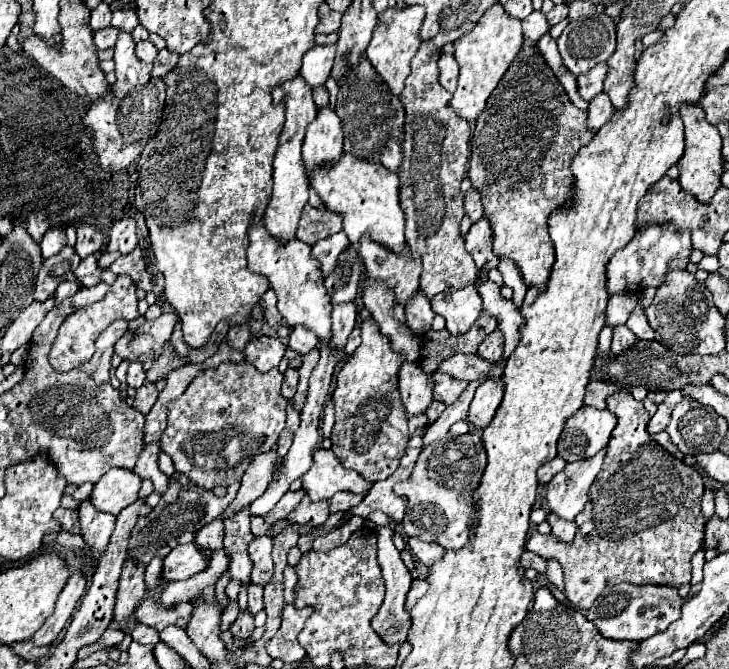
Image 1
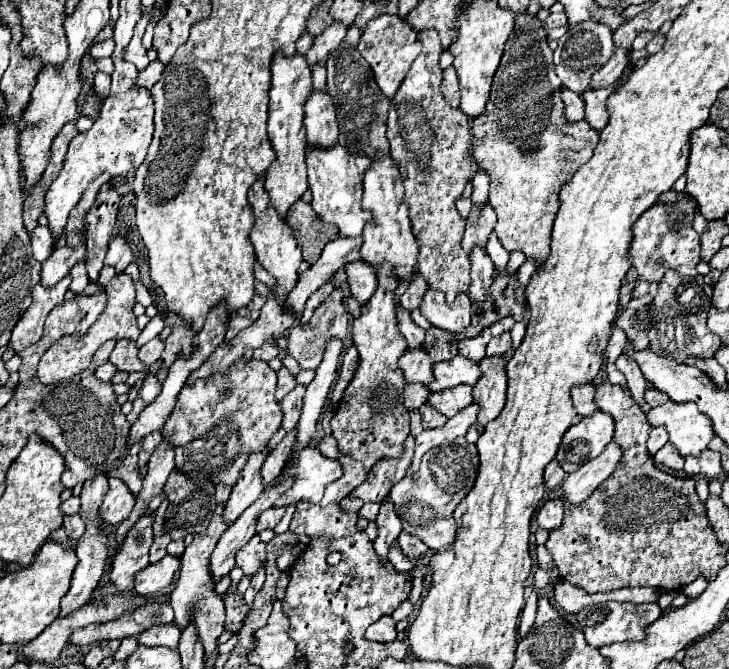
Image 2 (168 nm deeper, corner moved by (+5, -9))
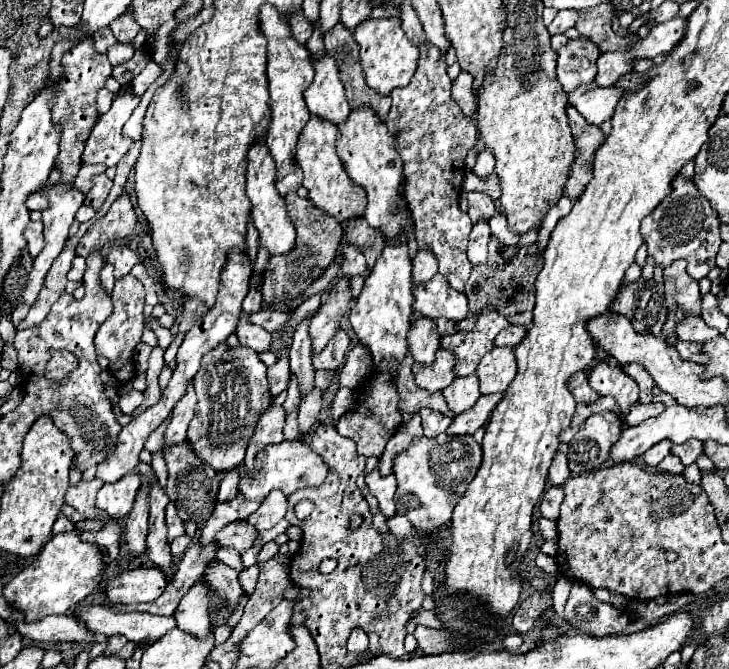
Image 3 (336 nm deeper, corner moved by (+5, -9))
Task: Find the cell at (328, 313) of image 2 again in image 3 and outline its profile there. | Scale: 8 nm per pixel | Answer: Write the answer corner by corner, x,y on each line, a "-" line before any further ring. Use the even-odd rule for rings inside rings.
339,329
339,333
335,333
335,337
329,341
327,349
323,349
319,357
313,357
313,367
315,369
339,369
345,363
349,343
351,343
349,335

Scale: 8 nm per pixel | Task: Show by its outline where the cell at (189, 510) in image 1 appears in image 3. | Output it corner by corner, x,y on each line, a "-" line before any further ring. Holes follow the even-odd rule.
187,441
181,445
165,445
163,455
167,461
167,469
169,469
169,481
167,481
165,493
169,495
171,501
175,501
179,517
185,523
189,519
193,519
195,523
203,525
207,521
207,517
211,517
211,513
217,505
217,491
219,491
223,473
219,475
211,465
207,465
203,459
199,459

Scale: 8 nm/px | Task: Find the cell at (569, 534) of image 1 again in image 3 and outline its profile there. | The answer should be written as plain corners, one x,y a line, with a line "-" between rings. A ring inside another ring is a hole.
549,487
541,499
541,515
547,519
557,521
559,519
559,505
563,501
563,489
561,487

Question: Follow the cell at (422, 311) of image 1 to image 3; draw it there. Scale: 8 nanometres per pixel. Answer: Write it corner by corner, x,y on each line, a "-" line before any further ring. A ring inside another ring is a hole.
421,249
413,257
413,285
419,285
423,281
429,281
437,273
437,259
433,251

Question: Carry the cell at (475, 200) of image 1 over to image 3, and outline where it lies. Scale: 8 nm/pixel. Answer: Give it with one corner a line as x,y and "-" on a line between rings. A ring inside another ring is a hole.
485,147
485,149
479,153
473,171
475,171
479,177
487,177
487,175
493,173
493,169
495,169
495,157
493,157
491,149

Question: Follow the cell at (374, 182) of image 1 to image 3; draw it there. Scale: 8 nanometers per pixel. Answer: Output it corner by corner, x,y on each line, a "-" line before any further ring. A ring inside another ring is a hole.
311,115
305,129
301,131
297,151
295,151
295,161
303,171
303,187
309,191
309,199
319,209
333,215
335,219
347,221
351,217
363,217
365,205
367,205
365,189
353,183
345,173
343,161
335,151
335,141
337,141
337,127
327,119

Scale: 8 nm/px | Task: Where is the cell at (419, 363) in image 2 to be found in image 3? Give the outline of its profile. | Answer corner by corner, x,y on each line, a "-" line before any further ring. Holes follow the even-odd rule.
419,317
413,323
407,341
409,341
409,349
413,353
413,359
423,365
431,365
431,361
435,359
435,351
439,349
441,335
437,333
437,325
433,319

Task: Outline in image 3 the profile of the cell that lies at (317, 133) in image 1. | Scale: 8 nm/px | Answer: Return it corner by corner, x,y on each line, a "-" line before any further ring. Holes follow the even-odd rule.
321,55
319,59
313,59
315,79
303,93
307,109
327,121
333,121
335,125
341,125
347,121
347,115
351,113
351,107
345,97
345,87
339,79
339,67
331,55

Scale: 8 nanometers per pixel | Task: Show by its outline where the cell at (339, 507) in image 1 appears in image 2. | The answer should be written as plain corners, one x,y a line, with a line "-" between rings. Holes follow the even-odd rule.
409,437
407,445
405,445
405,453
403,453
403,457
399,457
399,461
379,461
379,465
375,465
375,469
369,473
367,481
363,485
355,487
349,493
349,497
361,499
363,503
371,503
371,501
381,503
383,497
391,491
391,487
405,477
411,457
413,457
413,443
415,443
415,439

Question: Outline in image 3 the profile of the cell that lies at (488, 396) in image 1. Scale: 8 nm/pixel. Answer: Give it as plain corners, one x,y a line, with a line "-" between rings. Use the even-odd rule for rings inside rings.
495,347
491,353
487,353
487,357
483,357
479,363
477,375
483,395
505,391
517,375
513,347

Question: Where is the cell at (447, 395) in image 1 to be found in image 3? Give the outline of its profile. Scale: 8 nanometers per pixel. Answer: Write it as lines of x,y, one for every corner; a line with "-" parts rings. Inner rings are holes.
475,373
467,377
457,377
447,389
443,389
443,395
455,413
463,413
471,409
481,397
479,379
475,377

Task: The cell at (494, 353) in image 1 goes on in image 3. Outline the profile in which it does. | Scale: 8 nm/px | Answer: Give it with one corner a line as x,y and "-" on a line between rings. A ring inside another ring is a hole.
507,325
507,327
495,337
495,345
497,345
497,347
505,347
505,345
515,347
515,345
521,343
521,339
525,337
525,333
527,333
527,327
525,327
525,325

